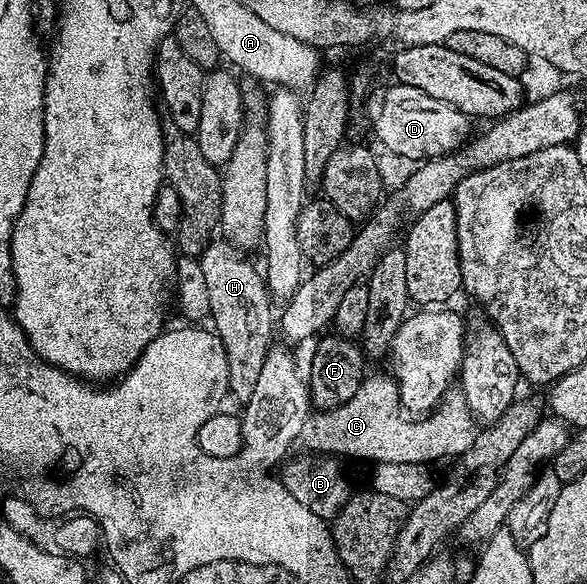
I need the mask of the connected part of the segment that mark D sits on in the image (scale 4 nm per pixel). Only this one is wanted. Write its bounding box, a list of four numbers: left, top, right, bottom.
[374,83,468,163]

